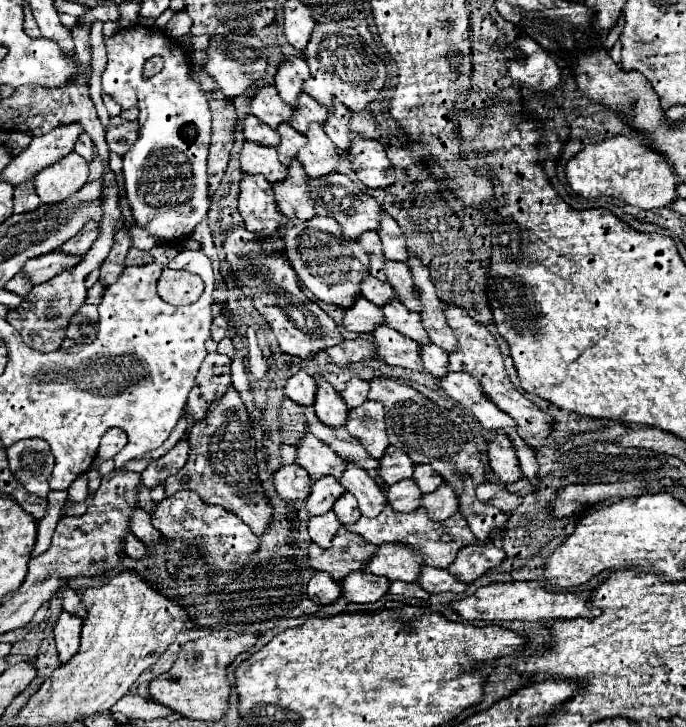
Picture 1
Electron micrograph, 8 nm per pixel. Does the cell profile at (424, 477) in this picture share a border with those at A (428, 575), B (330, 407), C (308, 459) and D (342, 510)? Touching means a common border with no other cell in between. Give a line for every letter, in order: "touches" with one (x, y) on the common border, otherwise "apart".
A: apart
B: apart
C: apart
D: apart

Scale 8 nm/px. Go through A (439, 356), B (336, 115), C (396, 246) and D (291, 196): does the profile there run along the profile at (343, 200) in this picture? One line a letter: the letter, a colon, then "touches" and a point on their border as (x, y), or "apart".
A: apart
B: apart
C: touches (377, 219)
D: touches (311, 195)

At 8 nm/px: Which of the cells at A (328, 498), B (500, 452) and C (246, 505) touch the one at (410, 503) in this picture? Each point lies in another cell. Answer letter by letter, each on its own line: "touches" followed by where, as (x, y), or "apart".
A: apart
B: apart
C: apart

